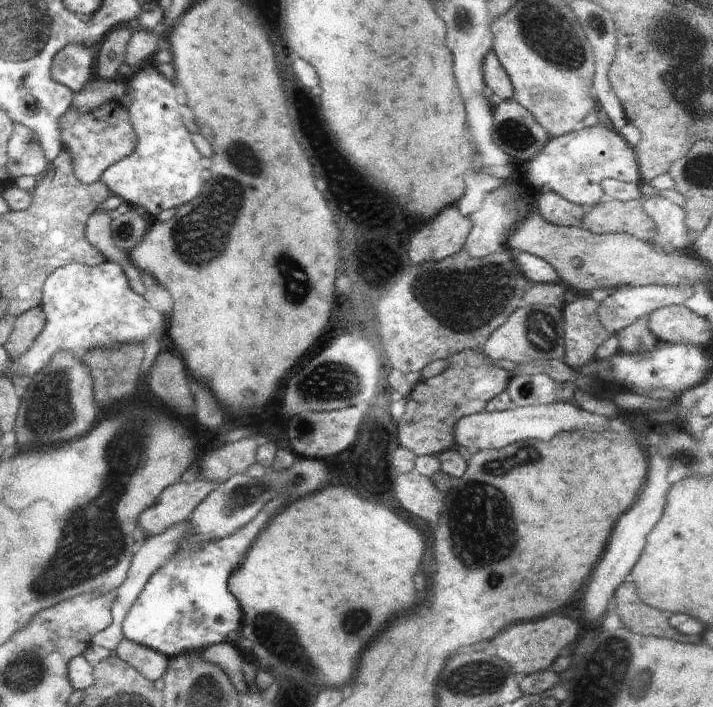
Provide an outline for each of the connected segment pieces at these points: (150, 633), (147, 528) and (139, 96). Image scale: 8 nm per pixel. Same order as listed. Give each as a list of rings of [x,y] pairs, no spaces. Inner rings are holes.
[[[282,494],[282,498],[278,496],[276,500],[265,504],[264,508],[260,510],[260,514],[256,514],[256,518],[253,518],[252,522],[248,522],[246,526],[234,531],[231,535],[206,543],[196,551],[178,550],[164,566],[150,576],[137,601],[124,617],[122,623],[124,638],[154,649],[168,658],[188,651],[197,652],[198,648],[206,650],[209,646],[226,642],[228,634],[234,632],[242,620],[240,604],[228,590],[228,578],[240,566],[240,562],[244,562],[244,556],[246,556],[248,548],[252,546],[256,534],[260,534],[260,530],[282,508],[284,502],[288,502],[288,494]]]
[[[210,476],[193,482],[179,482],[167,486],[157,501],[140,515],[145,538],[161,535],[174,525],[184,523],[191,512],[218,486]]]
[[[148,66],[146,70],[134,74],[127,92],[130,98],[128,114],[137,136],[137,147],[130,156],[110,165],[102,173],[100,181],[109,188],[112,195],[118,195],[123,202],[154,220],[160,210],[182,206],[200,194],[204,184],[202,166],[198,164],[200,158],[184,158],[178,152],[178,144],[174,144],[174,140],[184,144],[190,140],[190,134],[178,116],[174,86],[170,80],[156,72],[154,66]],[[184,162],[188,164],[184,166]]]

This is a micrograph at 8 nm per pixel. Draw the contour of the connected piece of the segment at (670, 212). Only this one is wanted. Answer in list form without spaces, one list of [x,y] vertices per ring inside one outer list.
[[[648,198],[642,202],[644,212],[656,222],[656,238],[652,244],[660,252],[686,250],[692,244],[684,224],[684,210],[680,206],[670,204],[672,201],[664,198]]]

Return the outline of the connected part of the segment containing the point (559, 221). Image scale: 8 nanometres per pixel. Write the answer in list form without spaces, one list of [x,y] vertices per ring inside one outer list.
[[[544,190],[544,194],[538,198],[536,208],[548,222],[563,227],[579,226],[578,222],[584,216],[584,210],[580,206],[572,206],[572,202],[561,197],[558,193]]]

